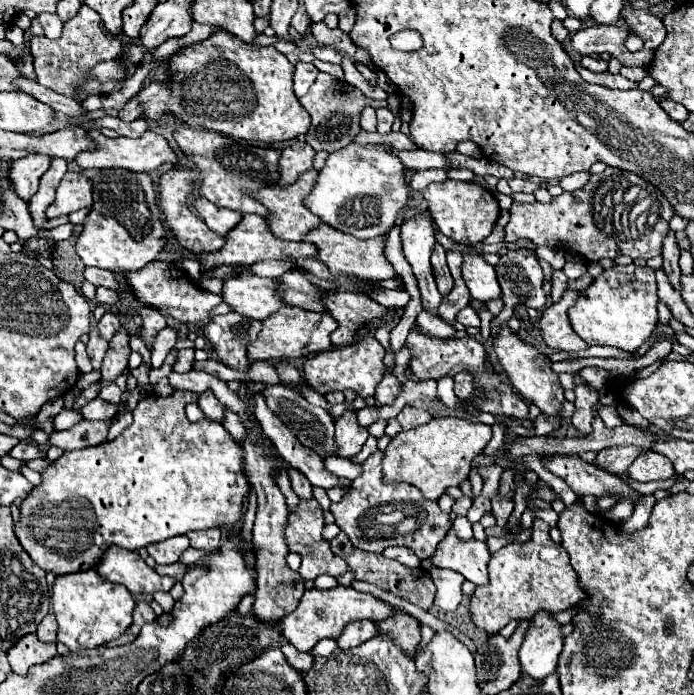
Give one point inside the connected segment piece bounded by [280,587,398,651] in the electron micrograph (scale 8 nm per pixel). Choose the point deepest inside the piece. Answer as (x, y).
(303, 628)

